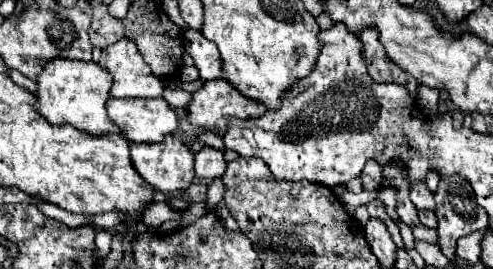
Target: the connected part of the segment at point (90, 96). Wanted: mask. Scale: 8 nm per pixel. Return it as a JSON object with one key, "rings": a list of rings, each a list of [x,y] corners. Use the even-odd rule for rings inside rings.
{"rings":[[[53,58],[47,62],[45,70],[37,78],[37,112],[41,112],[51,124],[71,124],[73,128],[91,134],[91,136],[103,136],[103,134],[121,134],[125,136],[107,116],[107,100],[113,86],[111,74],[97,62],[83,62],[83,60],[67,60],[67,58]]]}

